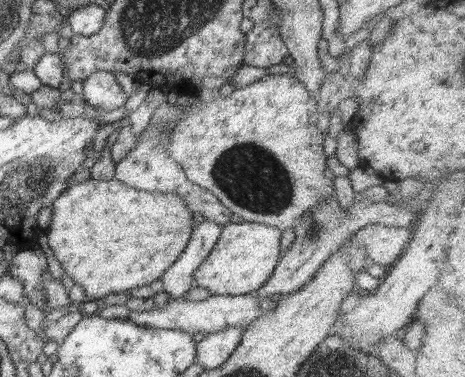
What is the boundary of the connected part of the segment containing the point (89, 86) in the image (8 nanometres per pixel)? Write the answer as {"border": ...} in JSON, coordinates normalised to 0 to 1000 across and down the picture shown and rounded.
{"border":[[[219,188],[204,191],[183,210],[178,255],[187,276],[228,294],[260,286],[275,263],[245,196]]]}

